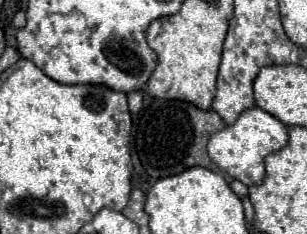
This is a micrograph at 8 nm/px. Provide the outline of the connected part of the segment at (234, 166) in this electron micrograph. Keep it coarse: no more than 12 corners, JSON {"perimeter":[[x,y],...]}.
{"perimeter":[[260,107],[208,141],[210,159],[244,185],[264,179],[264,157],[288,129]]}

